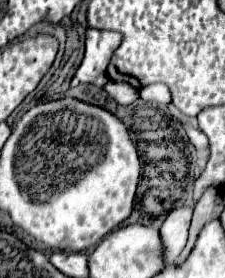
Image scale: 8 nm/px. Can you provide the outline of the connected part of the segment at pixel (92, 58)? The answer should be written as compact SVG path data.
M86 30L86 52L82 58L82 64L78 66L70 88L78 84L94 84L102 88L108 82L106 66L114 54L114 50L120 44L118 32L106 32L106 30Z

